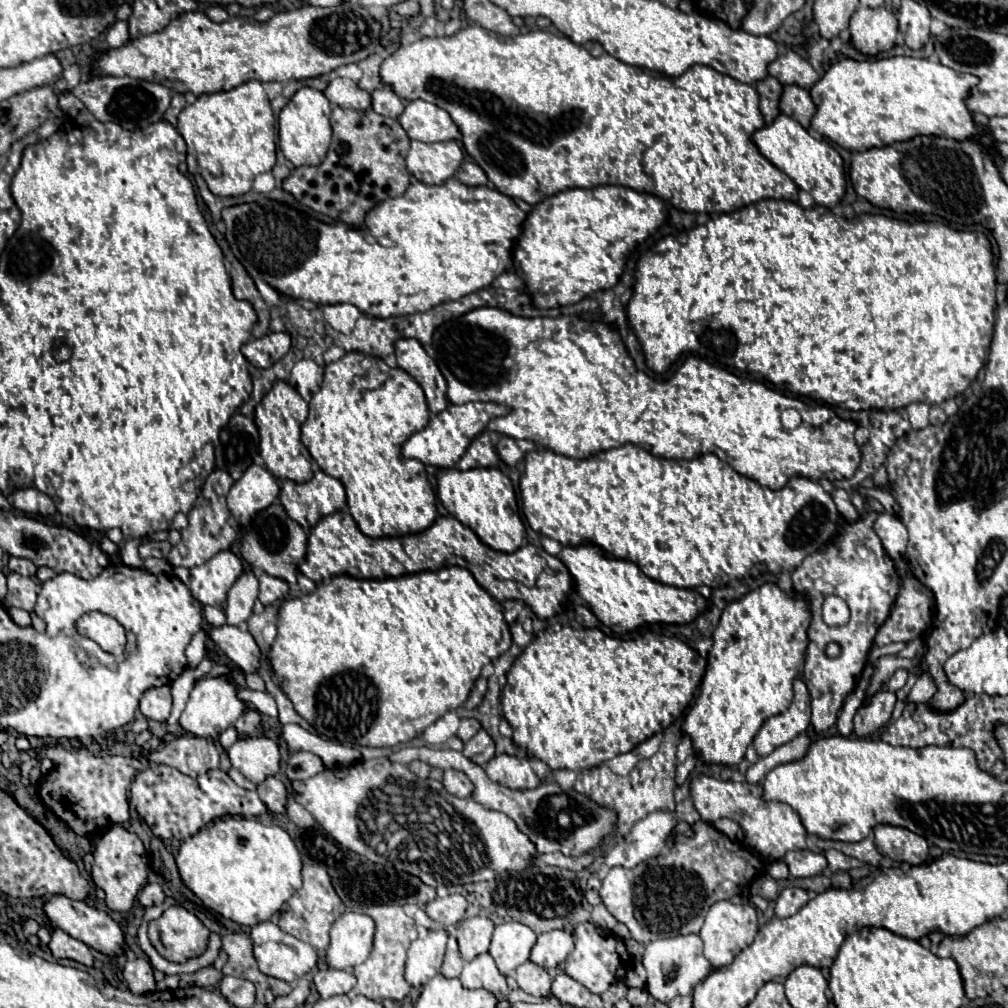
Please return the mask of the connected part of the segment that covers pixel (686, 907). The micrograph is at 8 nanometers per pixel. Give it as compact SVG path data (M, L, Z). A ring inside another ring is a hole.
M696 822L692 828L694 836L686 838L680 834L668 854L650 858L636 868L610 868L602 880L600 898L604 906L618 922L628 926L632 938L640 944L668 936L698 934L708 908L720 900L730 900L764 868L762 860L714 826Z

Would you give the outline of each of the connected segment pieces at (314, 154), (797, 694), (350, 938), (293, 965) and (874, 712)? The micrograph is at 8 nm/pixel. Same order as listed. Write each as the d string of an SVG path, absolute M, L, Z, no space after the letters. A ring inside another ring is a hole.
M314 88L298 90L294 94L294 98L282 108L280 120L278 120L280 148L294 166L322 164L322 160L328 152L328 146L330 146L330 138L332 138L332 128L330 128L328 116L330 116L330 102L322 92L316 92Z
M802 678L794 680L794 698L786 712L768 718L758 736L754 738L754 750L758 756L768 756L774 748L788 744L810 726L810 692Z
M346 912L330 930L330 946L326 948L326 962L336 970L350 970L362 964L372 950L374 920L366 914Z
M266 920L266 922L260 922L252 928L252 944L254 944L254 956L258 960L258 968L268 974L268 976L274 976L278 980L284 980L284 982L294 982L298 978L302 978L304 974L308 974L312 968L316 968L316 948L312 948L310 944L294 938L292 934L286 934L278 928L278 924Z
M888 690L878 692L868 706L862 706L856 716L854 716L854 734L858 738L870 736L874 732L878 732L880 728L884 728L892 716L896 704L896 696Z

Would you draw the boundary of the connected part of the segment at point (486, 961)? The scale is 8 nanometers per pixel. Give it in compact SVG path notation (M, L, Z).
M480 954L474 960L464 964L464 970L460 974L460 982L464 988L484 988L496 994L496 998L502 998L502 994L508 992L506 978L498 972L496 962L490 954Z

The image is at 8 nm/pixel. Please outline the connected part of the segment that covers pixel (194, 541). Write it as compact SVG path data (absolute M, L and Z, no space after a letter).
M210 480L204 484L198 504L188 514L188 522L190 522L190 526L180 532L182 534L180 544L172 546L172 550L168 554L168 562L172 566L184 566L184 568L200 566L206 560L210 560L214 554L218 554L220 550L232 548L238 540L238 528L234 524L230 524L230 510L226 506L226 494L216 490L216 480Z

